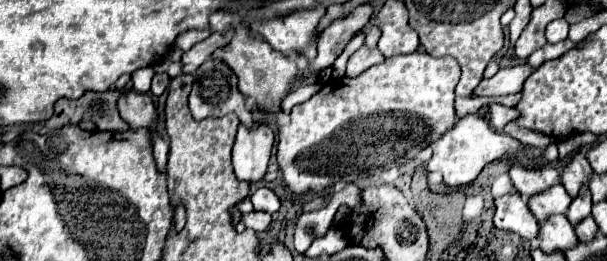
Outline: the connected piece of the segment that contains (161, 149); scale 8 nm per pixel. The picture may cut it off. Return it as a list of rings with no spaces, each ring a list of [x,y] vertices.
[[[152,134],[150,144],[152,144],[152,148],[154,148],[154,158],[156,158],[158,170],[164,172],[164,170],[166,170],[166,158],[168,158],[168,144],[166,144],[160,136],[156,136],[156,134]]]

